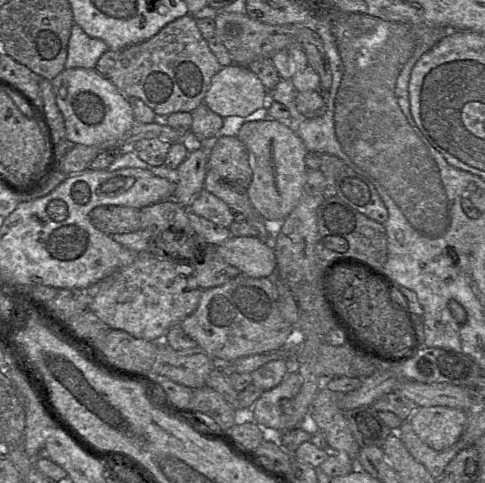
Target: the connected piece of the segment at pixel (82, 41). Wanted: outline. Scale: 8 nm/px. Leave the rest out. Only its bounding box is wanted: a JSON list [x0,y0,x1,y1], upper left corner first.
[65,23,109,68]

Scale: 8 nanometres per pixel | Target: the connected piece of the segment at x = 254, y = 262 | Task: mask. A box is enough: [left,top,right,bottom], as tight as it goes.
[216,236,276,278]

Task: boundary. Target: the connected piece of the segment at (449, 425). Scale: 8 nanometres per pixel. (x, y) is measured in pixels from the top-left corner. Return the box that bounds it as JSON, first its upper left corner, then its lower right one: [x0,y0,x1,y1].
[409,406,467,451]

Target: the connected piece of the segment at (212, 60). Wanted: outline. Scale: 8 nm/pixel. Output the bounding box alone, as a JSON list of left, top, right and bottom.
[105,15,222,118]

